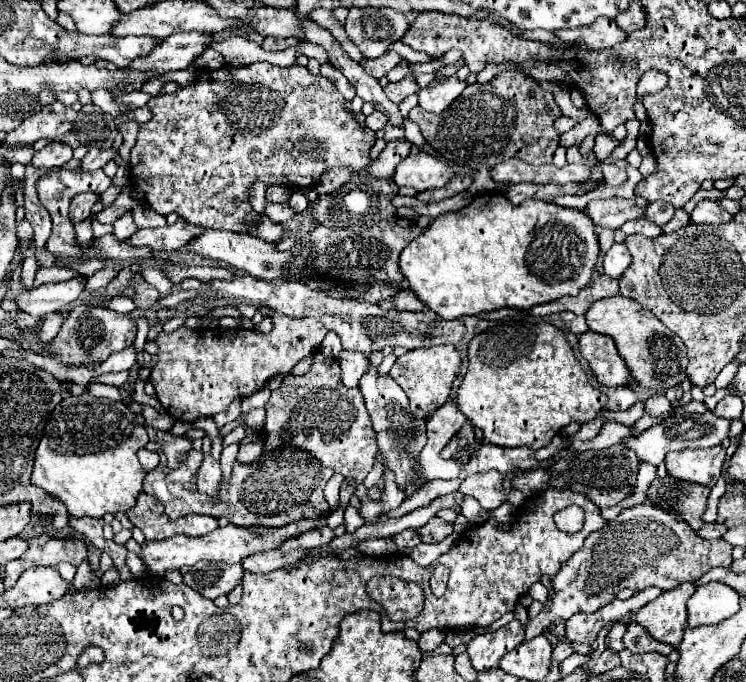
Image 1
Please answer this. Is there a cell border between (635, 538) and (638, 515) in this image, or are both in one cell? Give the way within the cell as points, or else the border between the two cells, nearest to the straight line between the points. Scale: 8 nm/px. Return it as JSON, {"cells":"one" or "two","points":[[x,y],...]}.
{"cells":"one","points":[[640,526]]}

